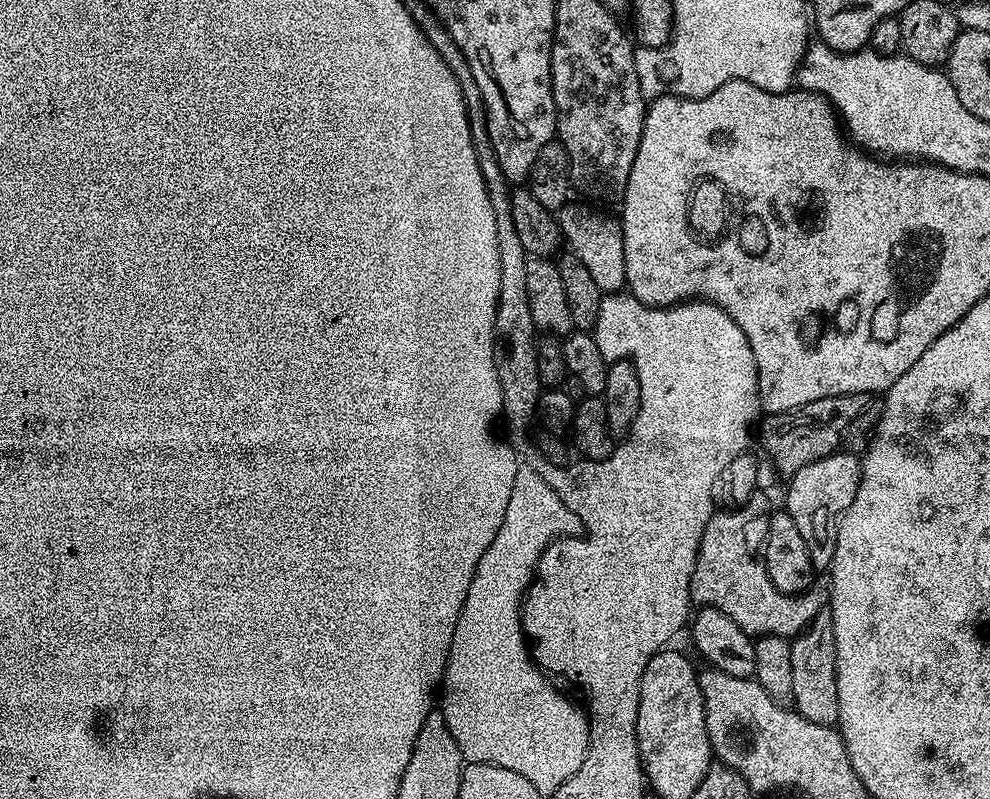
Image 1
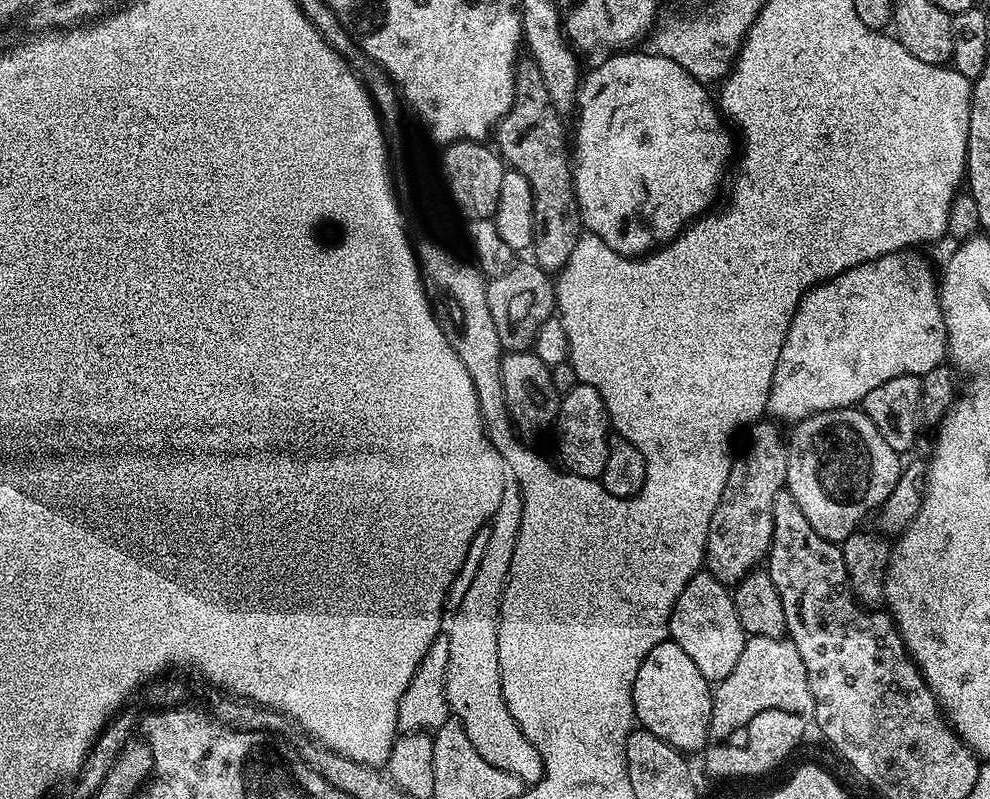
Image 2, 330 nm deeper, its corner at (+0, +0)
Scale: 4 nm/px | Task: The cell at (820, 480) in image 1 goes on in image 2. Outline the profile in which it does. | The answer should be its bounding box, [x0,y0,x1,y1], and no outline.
[786,406,901,542]

